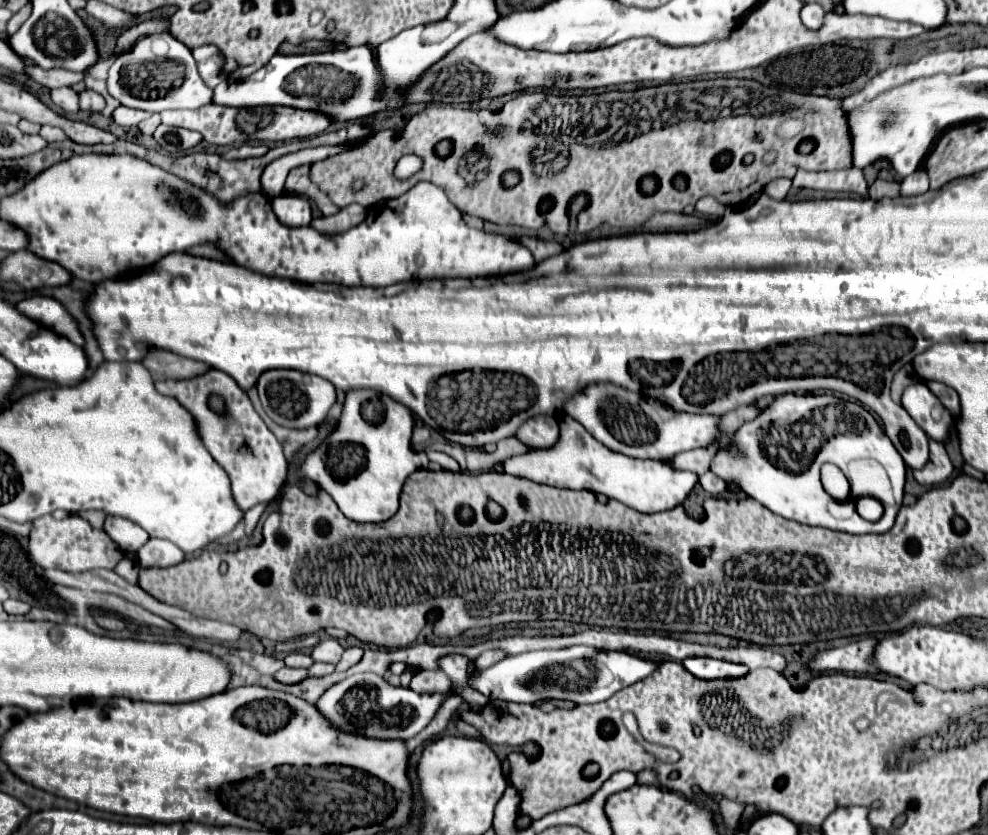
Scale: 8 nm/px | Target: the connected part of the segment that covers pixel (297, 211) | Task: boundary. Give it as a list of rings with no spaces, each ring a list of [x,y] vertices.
[[[277,196],[273,200],[273,212],[289,228],[309,226],[311,222],[311,204],[303,196]]]

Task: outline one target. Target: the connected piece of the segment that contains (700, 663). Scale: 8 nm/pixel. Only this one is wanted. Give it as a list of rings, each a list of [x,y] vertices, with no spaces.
[[[685,658],[681,662],[687,672],[691,672],[695,678],[701,680],[717,680],[717,678],[741,678],[743,674],[749,672],[747,666],[743,664],[733,664],[733,662],[723,662],[723,660],[713,660],[713,658]]]

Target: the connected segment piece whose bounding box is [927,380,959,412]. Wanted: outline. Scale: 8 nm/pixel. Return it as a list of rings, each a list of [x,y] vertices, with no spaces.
[[[929,380],[927,382],[927,388],[939,398],[939,402],[949,410],[949,412],[959,412],[959,396],[953,388],[945,386],[945,384],[939,384],[939,382],[933,382]]]

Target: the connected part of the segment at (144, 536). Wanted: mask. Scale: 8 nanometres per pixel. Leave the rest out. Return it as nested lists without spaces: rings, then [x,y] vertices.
[[[107,516],[105,532],[125,552],[137,552],[149,540],[149,534],[141,526],[137,526],[135,522],[127,518],[119,518],[119,516]]]

